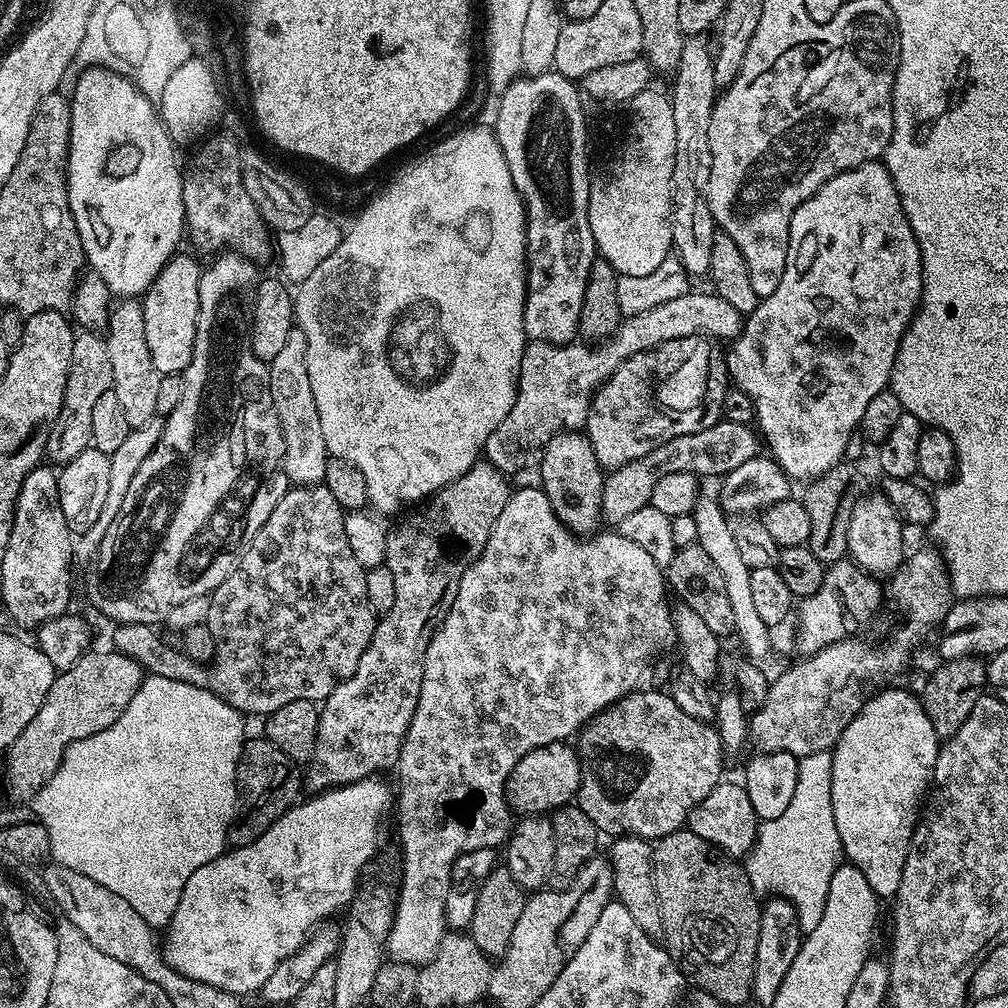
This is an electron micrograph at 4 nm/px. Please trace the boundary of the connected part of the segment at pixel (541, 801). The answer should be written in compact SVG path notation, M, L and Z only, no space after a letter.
M557 742L530 750L514 766L504 791L508 797L508 807L516 814L551 814L557 808L571 805L576 800L580 788L580 758L571 743Z

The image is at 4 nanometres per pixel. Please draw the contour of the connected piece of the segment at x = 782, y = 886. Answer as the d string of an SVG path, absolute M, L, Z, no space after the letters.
M831 751L806 754L798 759L798 786L779 818L770 818L757 827L754 846L743 857L744 873L750 878L752 889L764 898L788 900L794 906L801 933L806 934L818 926L822 910L826 910L826 898L830 894L830 878L845 859L842 838L838 838L838 826L834 822L834 806L830 802L832 781Z

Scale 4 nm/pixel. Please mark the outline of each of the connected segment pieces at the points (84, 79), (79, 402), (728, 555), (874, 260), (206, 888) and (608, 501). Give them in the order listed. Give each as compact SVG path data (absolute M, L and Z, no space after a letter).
M89 67L79 73L76 85L70 91L70 142L68 143L68 201L74 214L74 222L78 226L78 234L82 238L82 246L86 264L91 271L96 272L112 294L120 298L140 298L154 282L156 275L166 266L171 256L177 255L180 239L185 239L186 225L183 206L183 178L181 165L176 165L176 148L172 135L164 129L157 105L148 100L146 94L140 92L126 77L120 76L110 69Z
M92 330L77 331L74 335L74 346L68 363L68 377L62 398L62 410L48 435L46 456L53 465L62 466L66 462L78 458L78 454L82 454L82 450L90 447L92 442L90 425L92 415L94 415L94 406L98 403L98 398L102 398L102 394L111 391L110 350L106 346L104 336Z
M708 494L700 496L690 514L697 523L697 544L713 559L714 566L722 573L723 581L726 584L726 594L729 595L734 611L735 637L740 638L747 654L752 658L751 661L765 661L764 650L766 650L766 633L768 633L769 625L762 621L758 609L755 608L750 587L751 569L741 557L733 525L729 524L721 506Z
M868 160L862 166L846 170L842 174L838 174L834 178L830 178L830 182L826 182L818 189L810 198L806 198L806 202L802 202L802 206L798 206L798 210L794 210L794 218L790 218L790 238L788 239L788 249L786 250L786 270L782 270L782 282L778 282L778 287L774 290L774 294L763 297L760 305L753 312L747 313L744 321L744 328L735 340L731 341L730 347L727 349L726 359L728 362L728 375L731 383L737 389L746 393L752 399L753 410L755 412L754 424L758 429L759 435L762 437L763 443L766 445L767 451L770 453L773 460L778 462L778 466L789 476L793 481L811 482L816 480L822 474L826 474L836 464L841 463L845 459L844 451L848 448L848 443L852 440L852 435L857 435L860 427L860 419L862 414L866 414L866 406L870 403L870 398L874 398L874 394L885 391L889 387L892 379L892 367L896 361L896 355L900 349L900 343L904 338L905 332L908 331L908 325L912 323L912 317L916 315L916 310L920 306L920 295L922 294L922 254L918 242L914 238L914 230L910 226L910 222L904 217L902 210L902 202L898 190L894 186L894 182L888 173L888 167L880 160Z
M374 775L353 784L341 784L327 790L317 791L312 794L309 800L303 800L301 799L293 804L288 811L282 813L274 822L274 826L270 826L270 830L266 830L266 834L262 834L262 838L258 838L250 846L225 850L218 858L206 862L206 866L198 866L198 870L194 870L194 874L190 874L190 878L186 878L186 886L182 890L182 898L178 902L178 910L174 910L172 921L166 925L166 931L163 933L165 936L162 936L164 957L168 965L174 970L178 970L186 978L206 982L206 986L214 986L218 990L226 990L237 994L245 994L244 992L259 993L260 987L266 982L266 978L270 978L270 974L274 974L278 962L290 958L308 941L308 937L317 931L318 926L336 918L340 911L343 913L351 905L357 895L358 885L361 883L360 871L375 858L376 851L380 848L380 816L387 814L388 807L391 804L393 807L393 789L391 792L384 778Z
M722 418L714 426L706 430L698 430L694 434L682 434L678 438L670 438L662 446L650 450L642 458L630 462L621 468L611 469L604 477L602 490L602 514L609 525L618 526L622 518L642 510L642 506L651 504L654 486L662 474L678 474L692 472L701 478L717 476L723 478L728 473L738 470L742 462L750 462L761 451L762 440L752 424L732 422Z

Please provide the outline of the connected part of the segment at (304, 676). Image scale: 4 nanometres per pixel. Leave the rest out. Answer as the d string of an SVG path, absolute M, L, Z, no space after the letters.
M324 483L289 487L282 499L277 501L274 510L270 510L270 518L266 518L262 530L258 530L258 534L252 539L250 546L240 555L240 561L236 569L229 574L226 582L222 582L216 588L214 593L216 655L207 666L197 664L177 645L175 648L174 645L167 644L156 633L157 629L151 624L119 625L115 629L117 631L116 644L114 644L115 651L134 658L134 662L138 662L143 666L145 673L161 676L162 678L174 678L174 682L186 682L199 688L205 688L206 691L213 692L218 698L222 698L231 708L236 708L241 714L247 714L249 717L252 715L266 718L274 710L278 710L278 706L286 706L286 702L298 702L299 700L324 701L343 680L350 678L350 674L354 674L354 670L358 666L358 658L362 658L362 654L366 650L366 646L370 642L378 623L377 613L372 611L366 594L366 570L362 566L362 562L358 562L358 558L354 558L354 553L350 551L350 542L346 542L345 515L345 508L338 502L338 498L334 498L334 494L330 494L330 490Z

